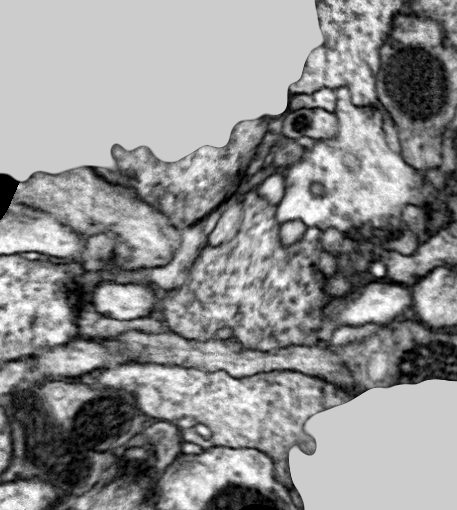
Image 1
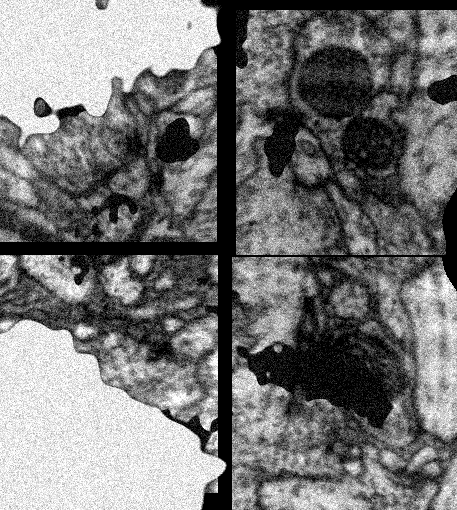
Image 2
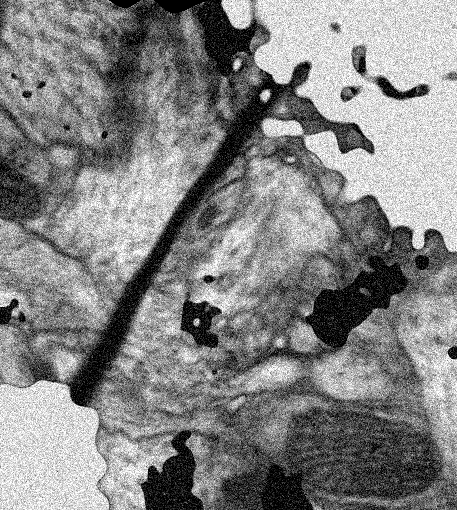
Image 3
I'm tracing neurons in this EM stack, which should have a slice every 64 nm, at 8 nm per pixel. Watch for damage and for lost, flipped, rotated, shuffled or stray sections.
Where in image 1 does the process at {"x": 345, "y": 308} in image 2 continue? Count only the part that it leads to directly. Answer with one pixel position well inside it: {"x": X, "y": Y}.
{"x": 446, "y": 295}

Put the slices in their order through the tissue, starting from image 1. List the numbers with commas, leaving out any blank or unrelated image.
1, 3, 2

